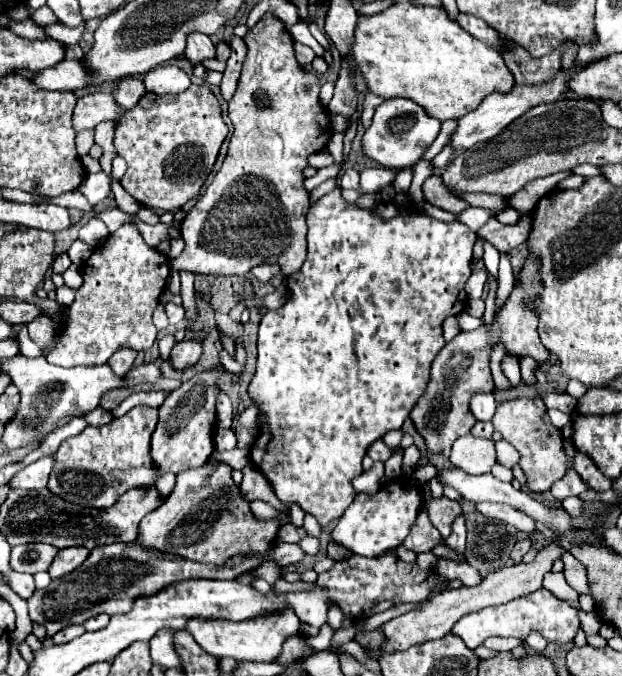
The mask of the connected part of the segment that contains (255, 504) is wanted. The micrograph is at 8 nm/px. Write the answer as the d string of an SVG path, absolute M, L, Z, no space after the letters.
M252 501L250 509L252 509L252 515L256 515L256 519L278 519L280 527L288 523L288 519L284 519L284 515L280 515L274 507L270 507L264 501Z

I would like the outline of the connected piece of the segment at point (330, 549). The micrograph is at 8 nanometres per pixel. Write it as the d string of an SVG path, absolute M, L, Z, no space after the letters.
M330 541L327 546L327 556L336 562L342 561L351 555L352 553L350 551L333 541Z

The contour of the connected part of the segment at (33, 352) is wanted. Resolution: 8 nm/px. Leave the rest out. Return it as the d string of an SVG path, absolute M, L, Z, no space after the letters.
M23 324L19 331L18 340L20 341L20 353L26 357L35 358L44 356L44 351L30 339L27 324Z

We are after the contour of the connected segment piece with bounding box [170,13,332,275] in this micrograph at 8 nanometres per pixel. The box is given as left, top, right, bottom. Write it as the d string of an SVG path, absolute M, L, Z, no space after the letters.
M266 13L246 33L244 43L248 55L238 79L236 95L228 103L228 117L234 125L228 155L214 181L182 221L180 231L186 247L176 259L170 259L172 271L190 271L198 275L246 275L260 263L278 263L284 275L292 275L306 261L308 191L302 185L302 169L308 165L308 155L324 149L332 133L326 109L318 101L320 81L314 73L300 67L294 55L294 39L274 13Z

